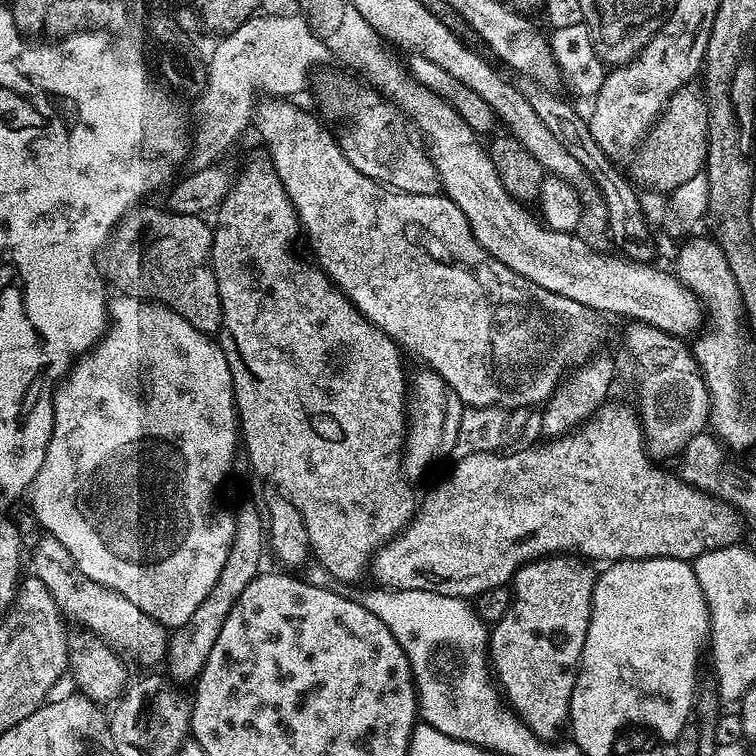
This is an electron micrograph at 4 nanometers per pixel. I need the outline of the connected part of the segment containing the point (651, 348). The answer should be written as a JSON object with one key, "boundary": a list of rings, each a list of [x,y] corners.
{"boundary":[[[632,322],[628,325],[628,333],[624,340],[628,343],[628,352],[636,363],[636,380],[640,383],[640,431],[644,433],[644,447],[649,456],[676,456],[703,428],[707,429],[712,414],[712,395],[708,392],[708,383],[696,361],[693,349],[688,348],[679,336],[671,336],[669,332],[655,328],[650,324]]]}

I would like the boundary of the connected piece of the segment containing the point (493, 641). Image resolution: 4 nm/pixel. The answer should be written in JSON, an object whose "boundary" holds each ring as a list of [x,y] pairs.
{"boundary":[[[549,554],[541,559],[532,561],[531,564],[525,564],[524,567],[516,569],[515,577],[510,584],[511,591],[514,593],[512,604],[509,606],[508,613],[504,615],[503,620],[495,621],[490,628],[490,664],[494,669],[495,675],[498,677],[499,687],[502,689],[503,695],[506,697],[512,711],[524,721],[524,724],[540,740],[555,741],[559,737],[556,735],[563,728],[565,731],[566,725],[569,723],[568,707],[570,706],[570,698],[572,697],[574,682],[576,681],[576,670],[580,667],[582,646],[586,642],[586,630],[590,626],[592,595],[594,594],[594,586],[596,585],[598,575],[597,569],[594,570],[591,567],[595,568],[591,563],[585,562],[583,559],[577,558],[572,554]]]}

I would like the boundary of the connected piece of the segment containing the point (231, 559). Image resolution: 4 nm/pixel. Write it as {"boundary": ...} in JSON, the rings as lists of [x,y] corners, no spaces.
{"boundary":[[[244,504],[234,512],[236,529],[230,546],[230,554],[226,554],[226,562],[222,566],[222,574],[218,574],[218,582],[210,586],[210,594],[198,602],[198,610],[190,614],[190,618],[175,629],[168,637],[167,679],[176,686],[195,685],[202,674],[202,666],[206,666],[206,658],[210,658],[210,649],[218,639],[218,630],[222,630],[222,622],[226,622],[226,614],[234,606],[234,602],[250,586],[250,582],[262,571],[260,563],[266,556],[266,520],[261,509],[252,504]]]}

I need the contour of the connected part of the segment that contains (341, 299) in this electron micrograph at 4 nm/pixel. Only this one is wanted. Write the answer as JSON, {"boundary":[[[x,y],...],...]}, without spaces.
{"boundary":[[[267,159],[252,160],[240,172],[240,177],[231,181],[230,187],[224,200],[220,204],[218,211],[215,213],[216,220],[214,219],[214,231],[212,233],[212,269],[214,270],[214,278],[218,282],[218,298],[222,302],[222,331],[218,336],[218,343],[220,348],[226,354],[226,362],[230,366],[230,374],[232,375],[232,393],[236,399],[236,411],[238,413],[238,436],[242,441],[242,449],[249,456],[252,463],[252,471],[256,476],[260,475],[265,485],[271,486],[279,490],[282,498],[286,498],[286,502],[294,505],[294,510],[298,510],[298,514],[302,514],[302,522],[306,526],[306,534],[308,535],[308,542],[310,545],[311,555],[316,556],[316,560],[333,576],[336,580],[356,580],[360,575],[365,575],[366,567],[369,565],[370,559],[375,555],[376,549],[380,548],[383,544],[387,544],[393,536],[397,536],[401,530],[408,525],[408,521],[416,515],[418,511],[418,496],[412,493],[413,485],[405,480],[402,475],[402,456],[401,452],[404,447],[404,434],[406,431],[406,372],[404,376],[404,366],[400,362],[401,349],[398,347],[395,340],[388,337],[388,333],[382,331],[377,324],[369,322],[363,314],[358,311],[352,301],[348,299],[348,295],[336,285],[331,278],[317,266],[315,263],[303,260],[302,257],[296,256],[296,252],[292,249],[292,243],[296,240],[296,235],[299,237],[302,232],[302,225],[300,217],[296,214],[296,208],[292,205],[292,199],[286,194],[286,190],[275,169],[272,168],[271,163]]]}

